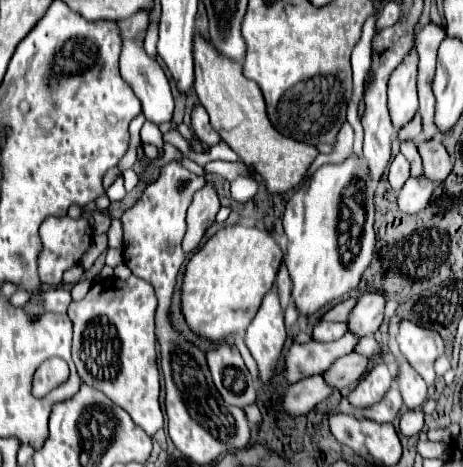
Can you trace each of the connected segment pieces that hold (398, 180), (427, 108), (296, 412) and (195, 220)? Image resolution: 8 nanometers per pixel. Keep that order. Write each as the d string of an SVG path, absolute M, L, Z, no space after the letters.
M396 154L388 170L388 182L392 184L394 190L400 190L400 186L404 186L408 178L410 178L410 164L404 158L404 154Z
M434 22L426 24L416 34L416 52L418 52L418 98L420 98L420 116L422 116L422 138L438 136L440 132L432 126L432 110L434 110L434 98L432 98L432 74L436 70L436 52L442 40L446 38L446 28L438 26Z
M322 376L302 378L296 384L290 384L282 398L282 408L288 416L304 416L308 414L318 402L328 398L332 388L324 382Z
M206 182L202 190L198 190L192 198L192 204L188 208L188 232L182 240L184 252L192 252L198 242L202 240L204 232L214 224L214 216L220 210L220 200L216 194L216 188L212 182Z

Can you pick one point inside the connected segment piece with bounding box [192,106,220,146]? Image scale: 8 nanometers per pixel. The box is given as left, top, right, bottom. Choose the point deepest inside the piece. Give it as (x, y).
(202, 129)

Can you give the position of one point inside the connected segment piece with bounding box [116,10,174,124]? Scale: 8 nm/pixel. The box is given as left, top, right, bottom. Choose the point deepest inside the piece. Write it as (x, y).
(143, 74)

